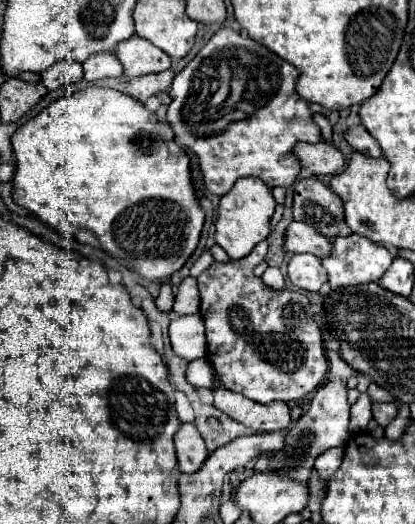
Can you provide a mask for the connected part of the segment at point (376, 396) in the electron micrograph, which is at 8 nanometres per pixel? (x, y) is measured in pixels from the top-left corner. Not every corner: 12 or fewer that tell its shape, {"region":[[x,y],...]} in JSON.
{"region":[[375,383],[369,385],[367,395],[371,403],[395,401],[385,389]]}

